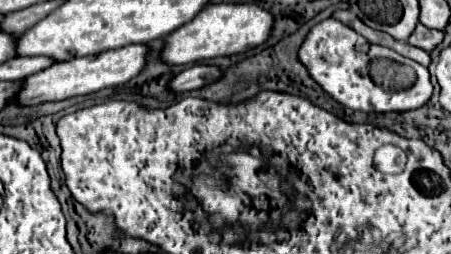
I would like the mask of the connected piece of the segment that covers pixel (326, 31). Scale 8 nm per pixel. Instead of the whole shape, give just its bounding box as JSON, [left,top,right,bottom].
[297,17,433,113]

